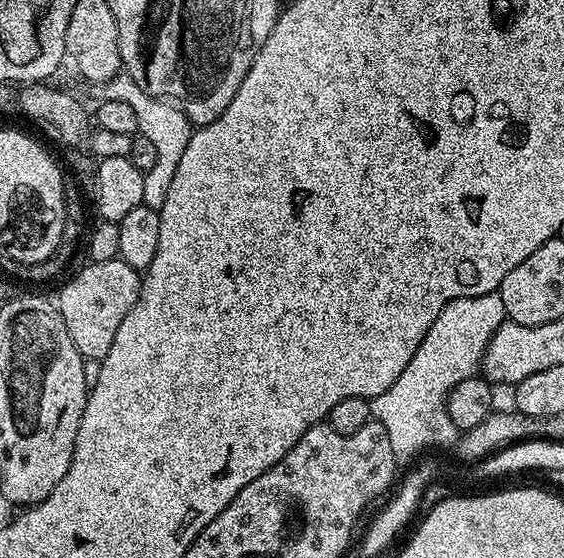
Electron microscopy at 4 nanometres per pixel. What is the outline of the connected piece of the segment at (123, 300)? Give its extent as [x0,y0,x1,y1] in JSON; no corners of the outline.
[56,257,142,360]

